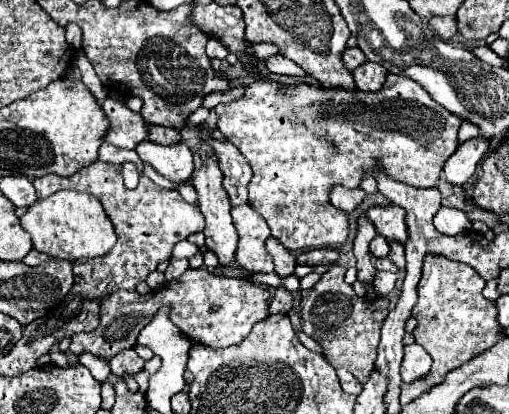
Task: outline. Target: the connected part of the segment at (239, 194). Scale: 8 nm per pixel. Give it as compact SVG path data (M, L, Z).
M205 136L205 140L215 150L221 172L225 176L225 190L231 198L231 204L237 206L247 202L247 184L251 180L251 166L247 164L245 156L231 142L221 142L209 136Z

